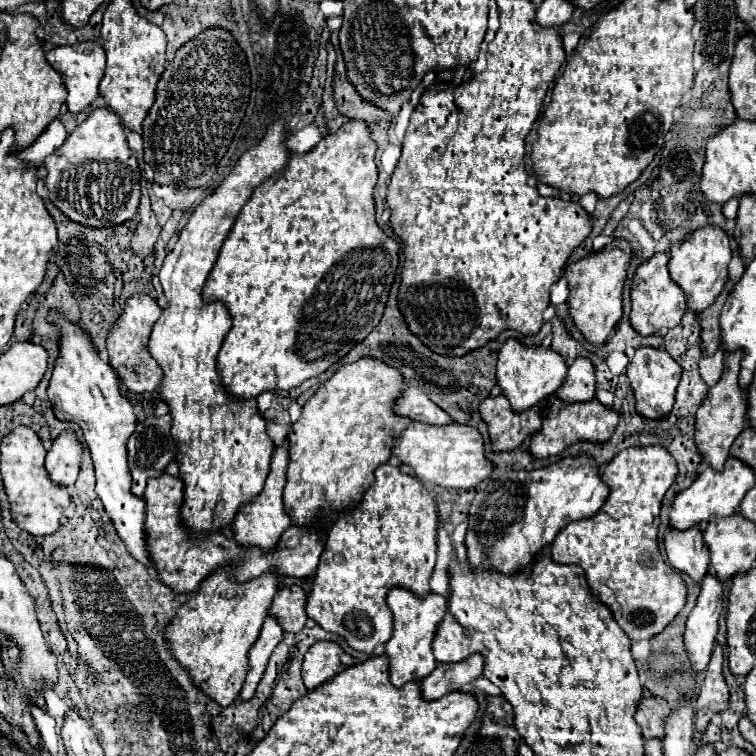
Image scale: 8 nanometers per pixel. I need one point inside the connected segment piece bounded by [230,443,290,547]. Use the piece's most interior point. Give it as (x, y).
(263, 521)

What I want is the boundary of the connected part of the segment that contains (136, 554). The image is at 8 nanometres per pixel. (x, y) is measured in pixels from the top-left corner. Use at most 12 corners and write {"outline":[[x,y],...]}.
{"outline":[[58,311],[48,381],[56,419],[76,423],[96,493],[150,569],[144,499],[132,495],[132,403],[82,327]]}

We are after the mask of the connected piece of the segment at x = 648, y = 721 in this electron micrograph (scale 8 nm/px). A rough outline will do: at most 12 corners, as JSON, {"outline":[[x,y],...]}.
{"outline":[[644,697],[636,709],[642,735],[662,739],[670,705]]}

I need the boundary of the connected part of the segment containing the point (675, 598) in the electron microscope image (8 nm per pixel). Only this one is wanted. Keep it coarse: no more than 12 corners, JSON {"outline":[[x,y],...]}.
{"outline":[[664,447],[602,471],[610,495],[572,521],[552,561],[580,565],[630,641],[686,603],[658,551],[678,473]]}

